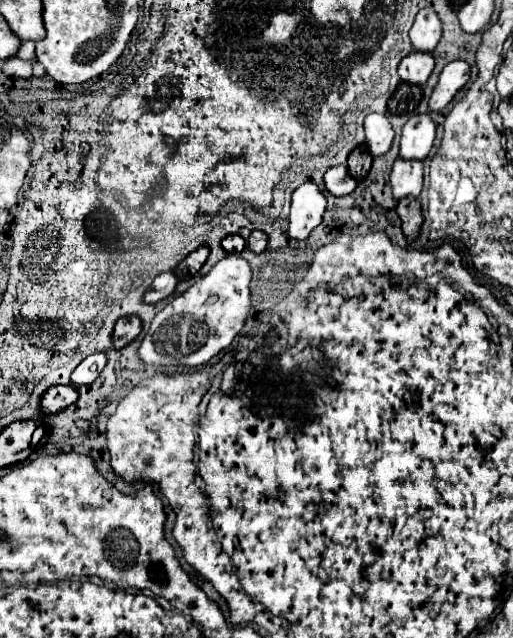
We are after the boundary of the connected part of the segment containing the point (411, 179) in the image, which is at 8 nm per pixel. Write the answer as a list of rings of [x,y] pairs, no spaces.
[[[396,161],[390,173],[390,187],[396,201],[402,197],[418,197],[422,191],[422,161]]]

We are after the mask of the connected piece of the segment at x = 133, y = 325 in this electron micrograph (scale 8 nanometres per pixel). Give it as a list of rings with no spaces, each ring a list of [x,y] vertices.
[[[134,315],[130,317],[122,317],[118,319],[116,327],[114,327],[114,333],[112,333],[112,343],[116,349],[122,349],[126,347],[130,341],[134,341],[142,331],[142,321]]]

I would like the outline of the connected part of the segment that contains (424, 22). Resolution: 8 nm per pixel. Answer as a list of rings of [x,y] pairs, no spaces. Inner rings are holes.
[[[430,7],[422,9],[416,15],[416,21],[410,29],[412,47],[422,53],[432,53],[440,41],[440,35],[442,35],[442,29],[440,29],[440,19],[436,11]]]

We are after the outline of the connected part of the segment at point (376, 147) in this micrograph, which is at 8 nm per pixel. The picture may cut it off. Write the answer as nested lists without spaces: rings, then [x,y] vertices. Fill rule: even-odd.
[[[372,113],[366,117],[364,133],[366,133],[366,145],[368,145],[372,157],[384,155],[390,149],[392,139],[394,139],[394,129],[392,129],[390,121],[378,113]]]

